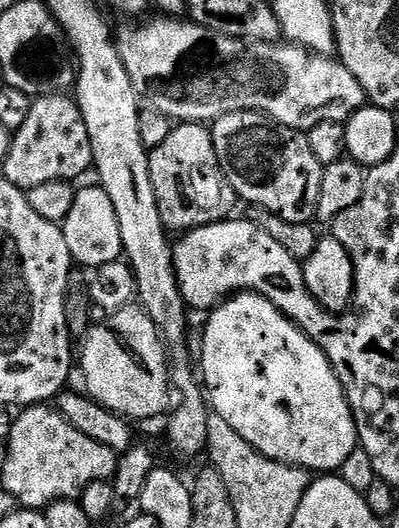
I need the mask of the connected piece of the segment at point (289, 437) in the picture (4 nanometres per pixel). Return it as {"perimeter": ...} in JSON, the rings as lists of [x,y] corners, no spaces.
{"perimeter":[[[238,293],[223,303],[217,304],[212,311],[208,312],[205,323],[205,340],[201,343],[201,367],[205,370],[203,375],[203,387],[207,392],[208,402],[212,410],[217,412],[223,419],[228,421],[236,433],[247,440],[251,446],[267,458],[285,463],[287,466],[302,467],[310,473],[333,473],[341,467],[353,455],[353,450],[358,450],[357,422],[353,420],[353,411],[349,407],[349,399],[345,396],[345,390],[341,388],[341,382],[329,364],[329,359],[321,351],[321,347],[314,339],[309,339],[301,330],[293,324],[267,297],[252,293]]]}

